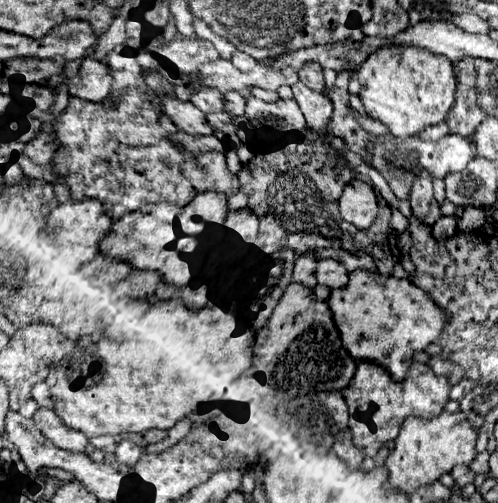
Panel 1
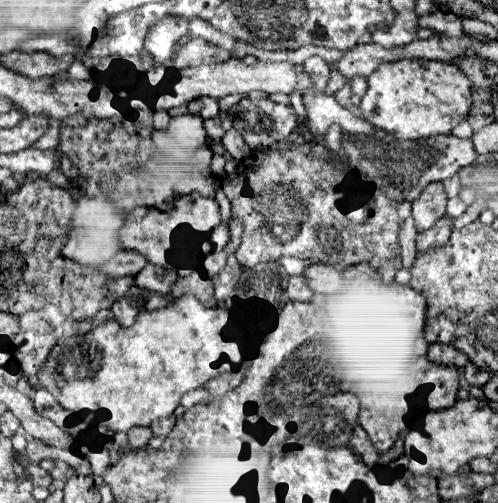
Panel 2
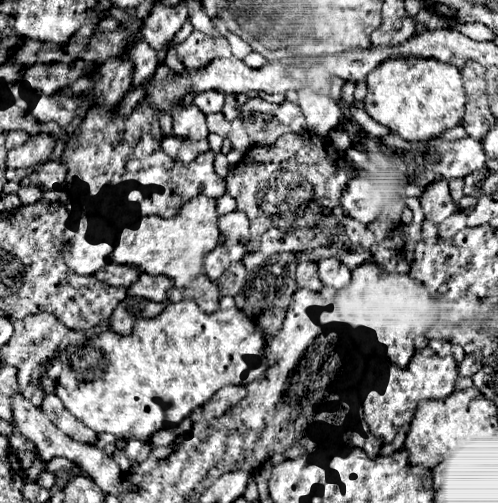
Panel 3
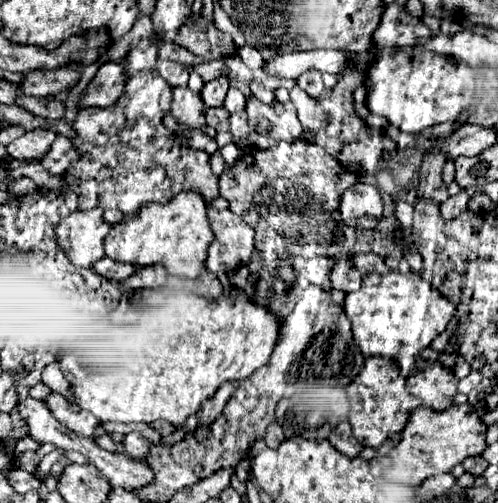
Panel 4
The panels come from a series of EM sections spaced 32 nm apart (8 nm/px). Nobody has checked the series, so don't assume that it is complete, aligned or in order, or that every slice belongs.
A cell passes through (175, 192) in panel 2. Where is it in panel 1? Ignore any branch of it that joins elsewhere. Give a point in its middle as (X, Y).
(119, 155)

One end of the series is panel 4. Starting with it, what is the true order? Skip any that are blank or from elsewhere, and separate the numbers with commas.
4, 1, 3, 2

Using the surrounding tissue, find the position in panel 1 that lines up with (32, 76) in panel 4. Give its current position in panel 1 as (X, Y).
(18, 64)

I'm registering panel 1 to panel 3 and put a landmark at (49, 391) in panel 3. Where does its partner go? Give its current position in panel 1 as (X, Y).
(40, 400)

